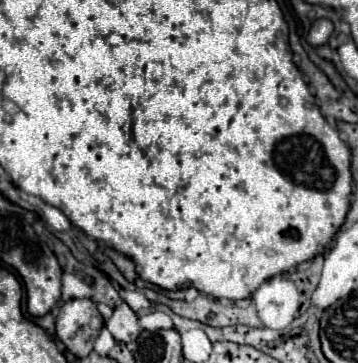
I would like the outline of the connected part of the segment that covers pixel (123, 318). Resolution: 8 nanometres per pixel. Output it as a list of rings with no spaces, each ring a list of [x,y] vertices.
[[[119,300],[119,304],[115,306],[113,316],[107,320],[105,326],[117,342],[133,342],[141,334],[141,328],[137,324],[137,316],[127,306],[125,300]]]

